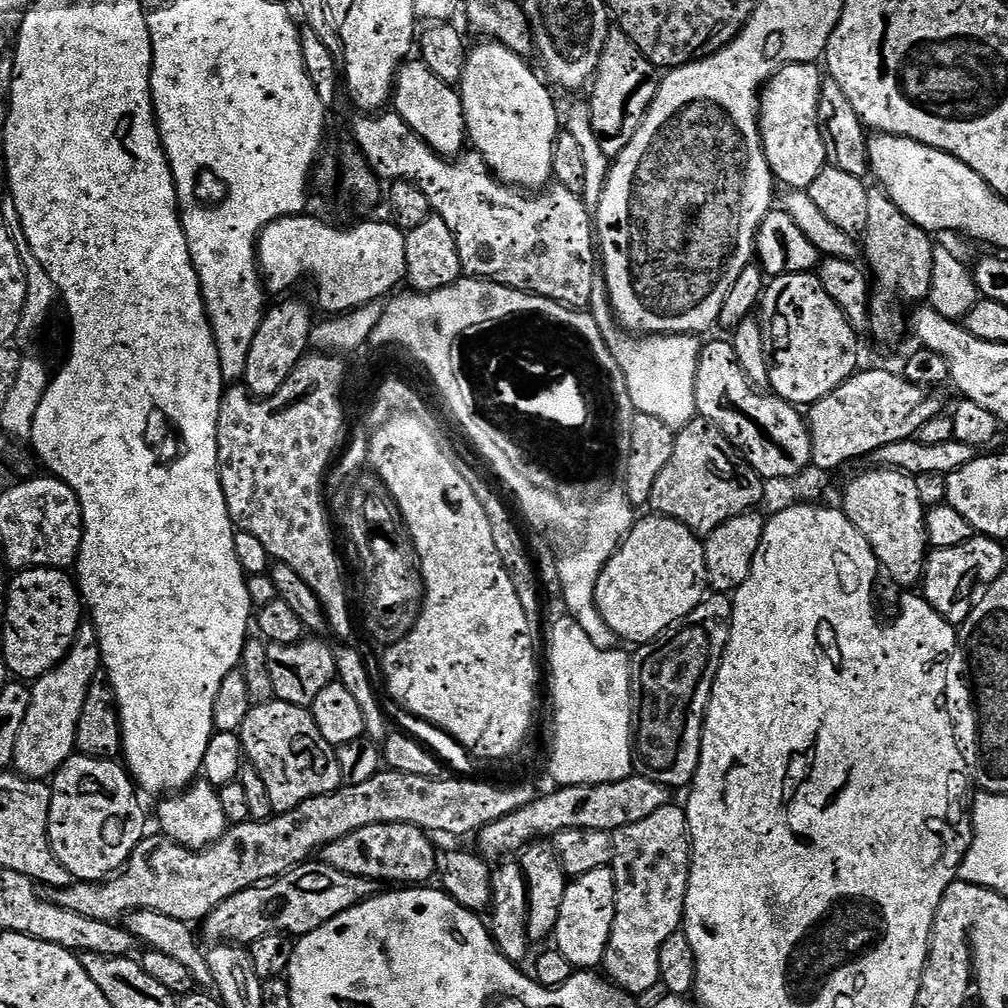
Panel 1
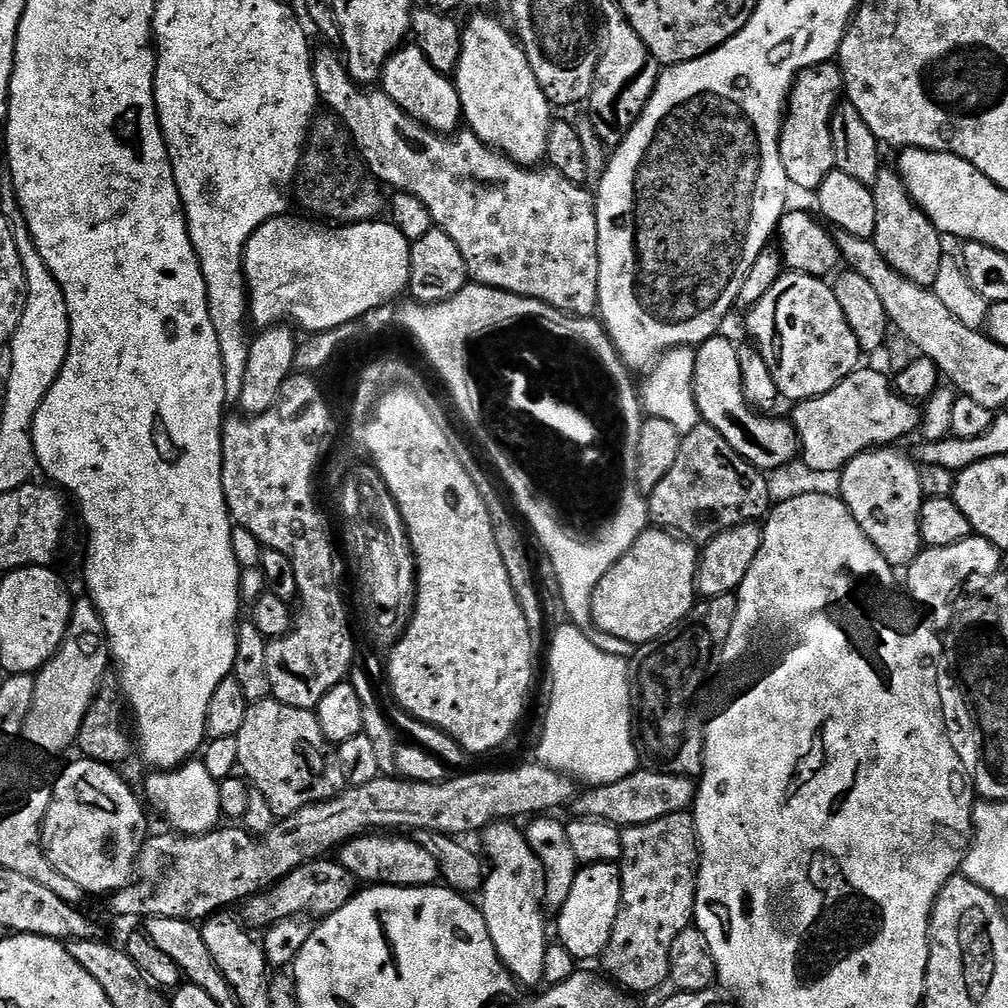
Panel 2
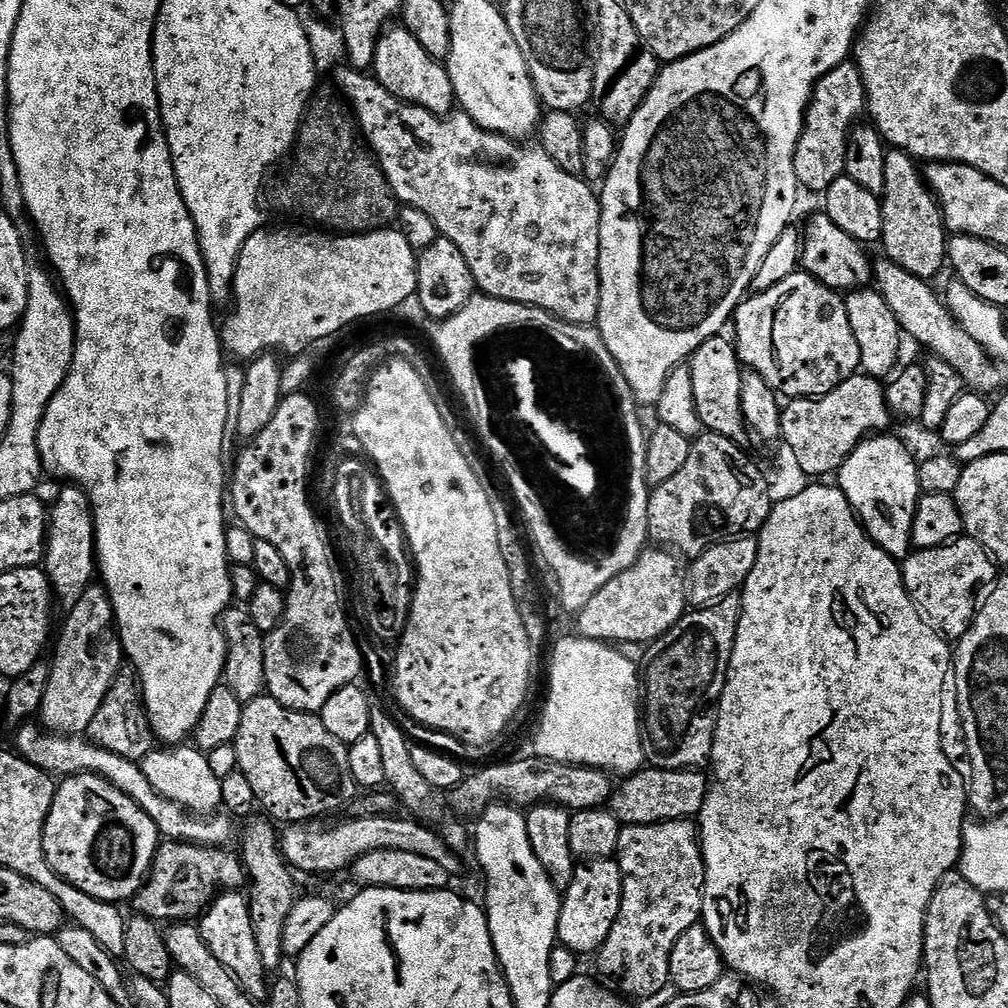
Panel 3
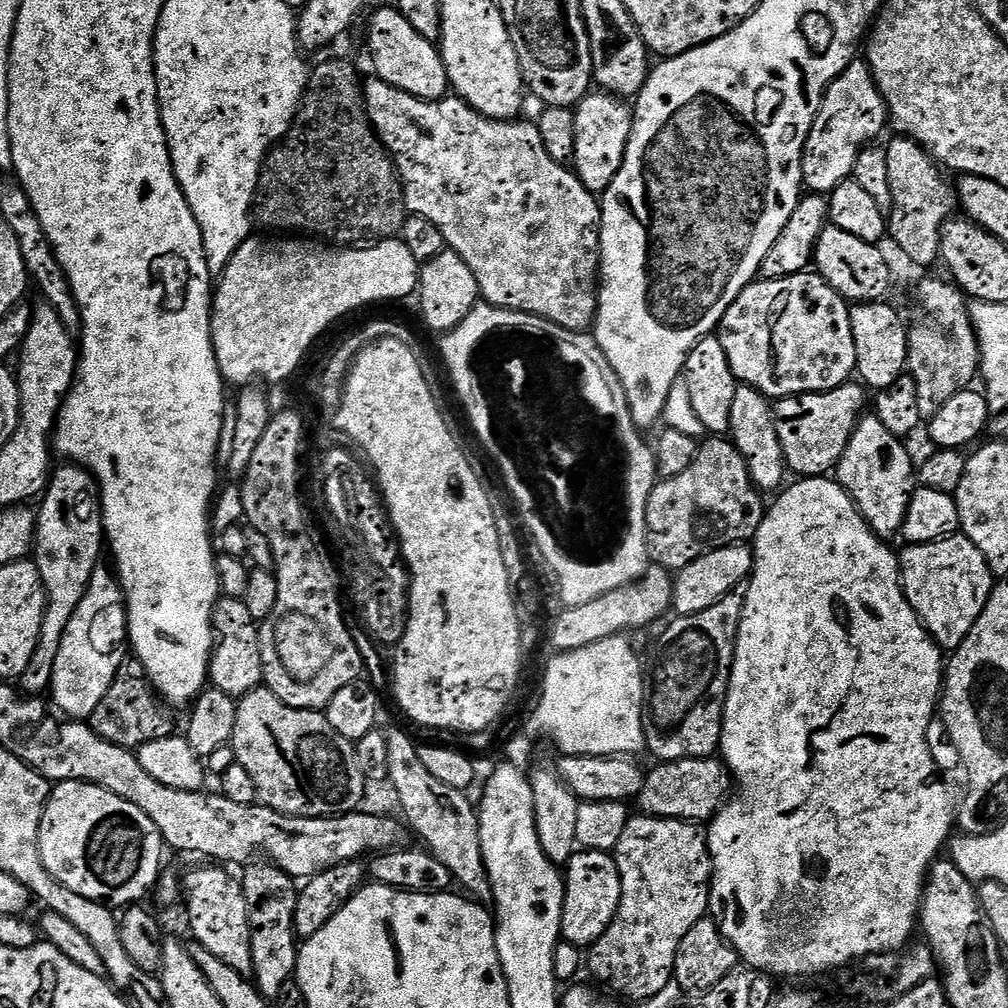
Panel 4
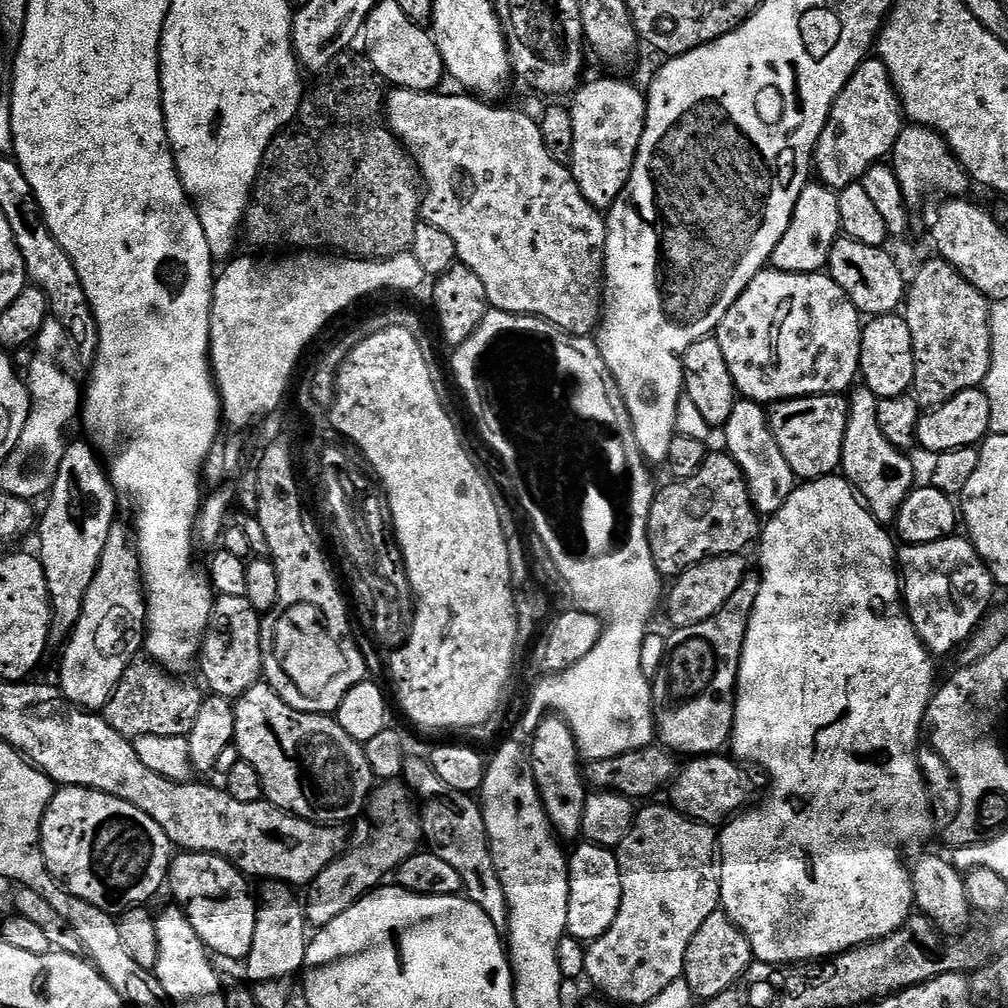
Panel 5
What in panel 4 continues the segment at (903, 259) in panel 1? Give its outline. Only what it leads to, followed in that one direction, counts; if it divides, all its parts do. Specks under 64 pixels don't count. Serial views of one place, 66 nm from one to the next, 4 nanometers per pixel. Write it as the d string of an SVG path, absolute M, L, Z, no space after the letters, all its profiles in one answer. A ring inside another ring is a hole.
M897 135L886 144L886 170L890 174L892 206L887 217L890 240L912 264L932 264L940 260L940 231L958 204L953 181L943 176L941 165L918 142ZM941 172L941 173L940 173Z

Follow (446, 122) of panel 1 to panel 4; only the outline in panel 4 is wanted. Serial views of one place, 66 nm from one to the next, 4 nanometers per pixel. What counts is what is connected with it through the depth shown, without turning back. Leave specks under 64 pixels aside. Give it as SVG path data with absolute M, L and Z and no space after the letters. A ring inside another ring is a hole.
M394 6L380 8L368 24L368 48L372 51L375 75L381 76L390 86L423 100L441 101L449 95L450 85L444 59L435 43L418 34Z

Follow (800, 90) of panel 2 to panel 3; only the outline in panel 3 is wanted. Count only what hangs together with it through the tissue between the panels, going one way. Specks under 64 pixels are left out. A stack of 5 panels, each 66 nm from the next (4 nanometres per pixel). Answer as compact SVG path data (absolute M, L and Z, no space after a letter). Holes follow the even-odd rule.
M855 63L839 64L816 83L812 100L808 103L804 133L800 135L794 154L796 182L801 189L809 188L812 192L823 194L837 178L844 175L848 133L859 121L856 119L860 115L863 117L865 112L864 83L860 69Z

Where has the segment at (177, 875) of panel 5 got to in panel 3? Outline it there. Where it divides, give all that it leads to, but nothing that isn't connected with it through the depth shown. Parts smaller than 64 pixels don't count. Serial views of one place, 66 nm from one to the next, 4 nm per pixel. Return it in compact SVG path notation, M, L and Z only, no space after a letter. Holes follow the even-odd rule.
M225 890L204 909L198 920L198 927L202 934L202 942L210 946L211 952L234 974L234 978L250 994L250 998L264 1002L268 998L269 977L262 966L262 956L258 954L258 941L254 938L252 915L248 909L247 899L239 891Z

